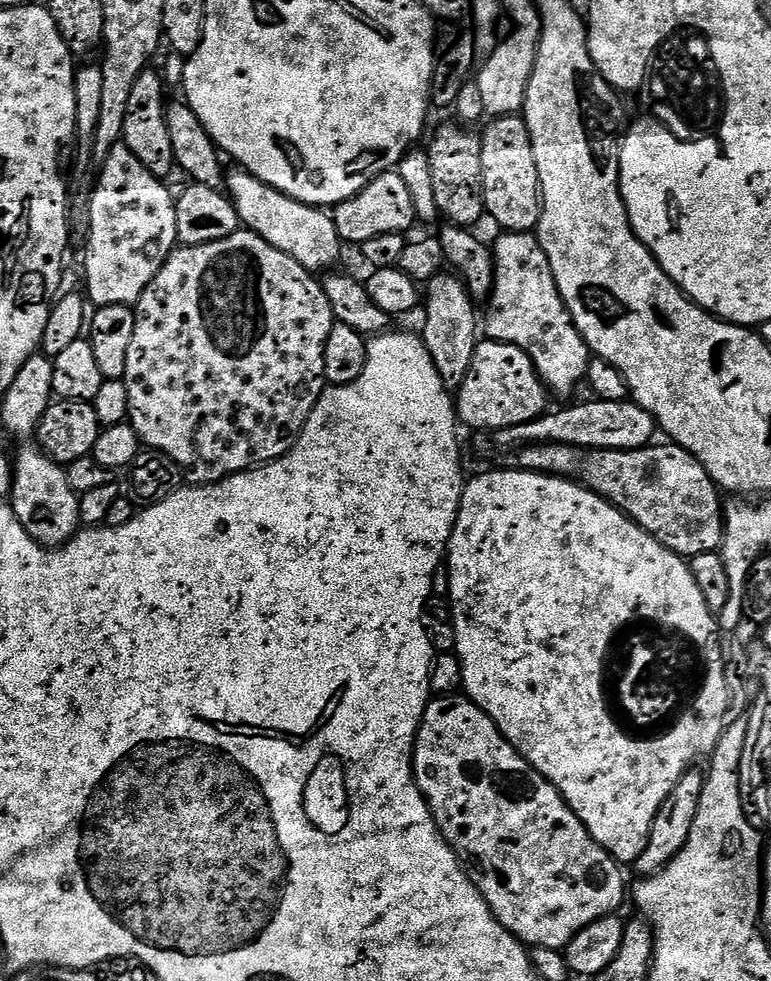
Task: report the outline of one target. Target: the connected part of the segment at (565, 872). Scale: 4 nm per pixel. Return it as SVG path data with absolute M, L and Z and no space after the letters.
M457 694L457 696L440 696L437 695L435 698L429 699L428 709L424 711L424 720L420 723L420 729L416 735L416 750L412 753L412 772L416 775L416 784L422 790L422 794L428 799L428 805L432 811L432 817L435 818L436 824L440 827L440 833L444 835L444 840L449 844L451 848L456 852L456 857L460 859L460 863L463 864L464 868L468 872L468 876L474 882L474 886L482 894L482 898L490 906L490 910L496 915L496 920L502 927L508 931L510 934L514 934L516 939L523 942L525 945L531 946L533 949L546 947L555 948L559 950L567 949L568 943L577 936L581 930L586 926L590 926L590 922L595 920L601 920L603 916L610 916L619 913L621 910L620 903L624 900L624 876L620 871L622 871L621 865L615 860L611 854L606 851L602 846L598 846L598 842L594 842L594 838L586 830L586 826L582 826L582 822L574 814L574 810L570 810L570 806L562 798L562 794L558 791L554 785L548 781L542 774L538 774L533 770L526 761L520 756L520 753L516 751L516 747L510 743L510 741L500 733L498 726L490 717L488 717L473 700L469 700L467 696L463 694Z

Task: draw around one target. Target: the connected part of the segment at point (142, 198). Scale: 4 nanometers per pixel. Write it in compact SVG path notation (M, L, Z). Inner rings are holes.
M122 142L114 145L110 154L99 165L100 177L96 180L96 189L92 192L92 201L88 204L88 245L84 248L84 276L88 279L86 296L96 308L127 304L134 306L142 298L146 286L154 282L158 270L166 258L177 247L176 238L176 202L174 192L167 188L159 176L150 174L134 154Z

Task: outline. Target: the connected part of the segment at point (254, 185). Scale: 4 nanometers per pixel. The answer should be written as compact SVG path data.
M235 171L227 173L226 192L236 207L236 213L240 215L241 225L247 231L258 234L270 242L270 246L282 250L282 254L294 258L294 262L313 274L319 273L319 268L328 270L335 265L332 263L340 256L342 241L331 215L325 209L298 202L274 190L274 186L266 186L266 182L254 178L248 172Z

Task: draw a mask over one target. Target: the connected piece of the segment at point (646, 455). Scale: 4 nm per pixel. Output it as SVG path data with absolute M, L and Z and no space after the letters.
M664 442L661 448L656 447L585 450L565 444L530 444L515 453L515 467L521 472L562 476L585 485L682 557L719 553L725 534L721 489L716 487L710 474L706 474L704 467L686 449L671 442Z

